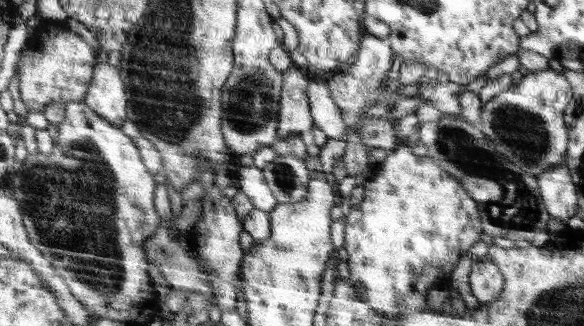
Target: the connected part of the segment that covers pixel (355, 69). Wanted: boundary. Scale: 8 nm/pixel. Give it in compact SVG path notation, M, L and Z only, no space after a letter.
M366 34L361 42L356 62L349 66L345 72L332 75L329 78L328 89L334 103L337 104L339 110L342 110L341 118L348 128L357 124L358 119L364 116L366 108L370 106L370 102L374 102L382 94L382 86L386 84L386 75L392 67L393 53L389 37L381 38Z

